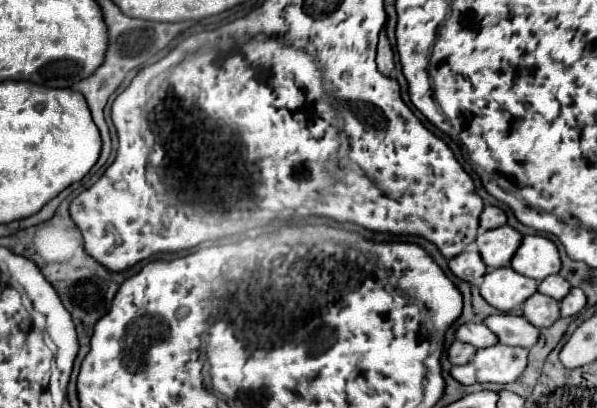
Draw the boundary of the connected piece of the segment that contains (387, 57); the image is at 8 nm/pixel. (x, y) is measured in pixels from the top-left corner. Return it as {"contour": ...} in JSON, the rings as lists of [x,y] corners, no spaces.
{"contour":[[[385,26],[379,34],[379,48],[377,48],[377,66],[383,74],[391,74],[393,70],[393,52],[391,52],[391,46],[389,46],[389,40],[387,40],[387,32],[385,32]]]}

